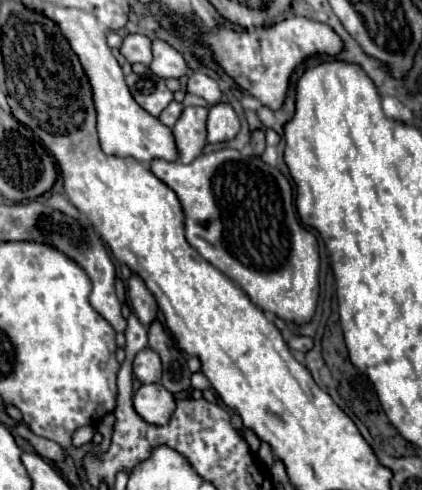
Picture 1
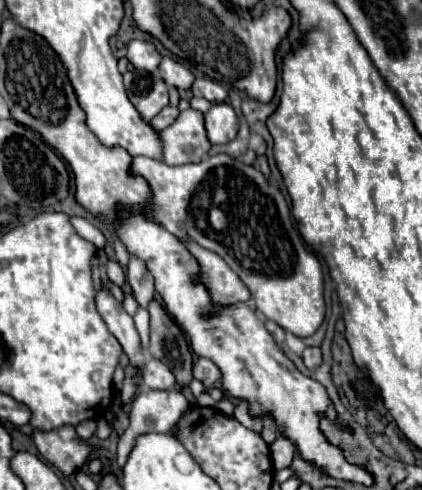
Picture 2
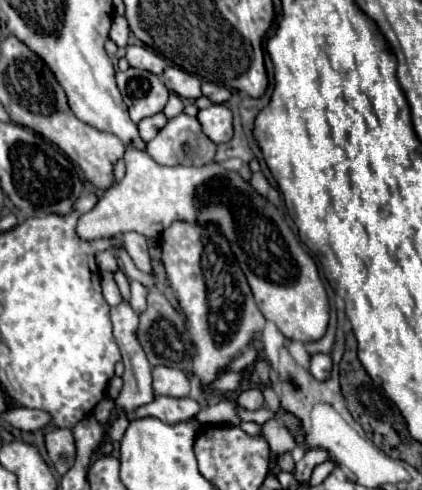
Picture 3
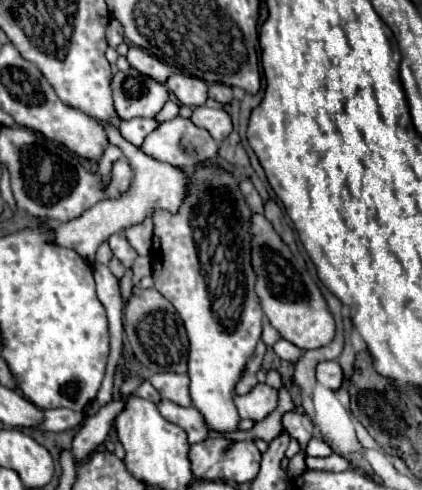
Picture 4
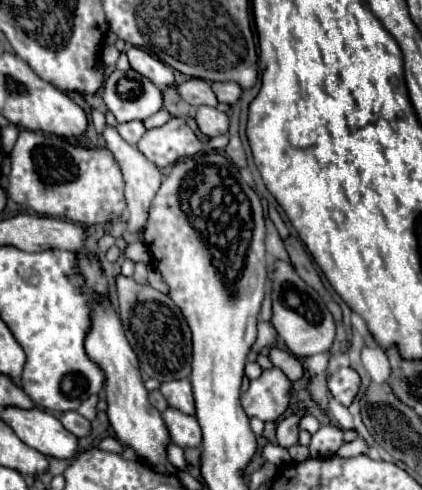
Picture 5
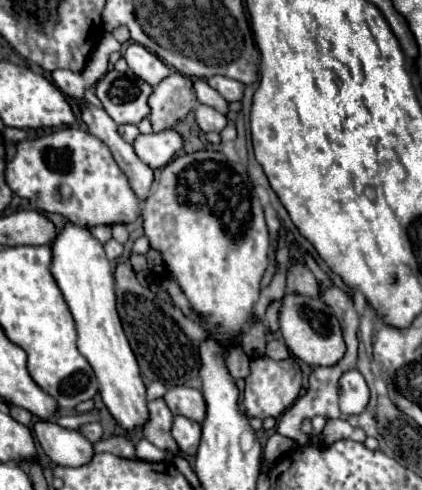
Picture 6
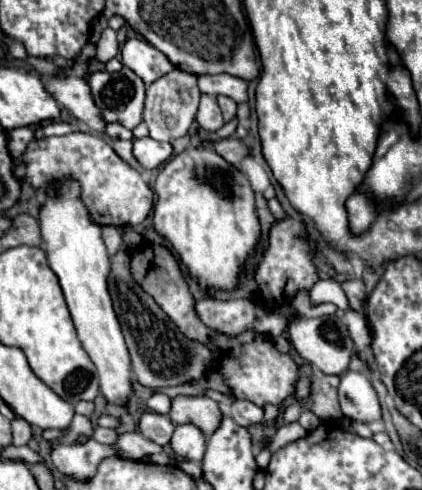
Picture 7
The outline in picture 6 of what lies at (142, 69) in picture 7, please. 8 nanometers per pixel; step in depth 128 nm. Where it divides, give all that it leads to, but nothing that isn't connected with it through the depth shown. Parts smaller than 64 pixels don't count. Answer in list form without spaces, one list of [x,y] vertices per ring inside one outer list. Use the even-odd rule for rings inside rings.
[[[132,42],[126,52],[124,58],[128,62],[128,68],[140,76],[142,80],[146,80],[150,86],[158,86],[166,76],[170,76],[170,68],[154,54],[150,54],[144,46]]]

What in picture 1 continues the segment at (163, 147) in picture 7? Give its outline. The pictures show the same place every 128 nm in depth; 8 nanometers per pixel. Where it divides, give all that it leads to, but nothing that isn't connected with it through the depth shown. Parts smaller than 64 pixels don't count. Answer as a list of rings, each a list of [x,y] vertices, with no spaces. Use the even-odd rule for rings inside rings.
[[[188,106],[184,108],[176,126],[172,128],[180,152],[180,162],[188,164],[202,154],[206,146],[206,116],[208,116],[208,108]]]

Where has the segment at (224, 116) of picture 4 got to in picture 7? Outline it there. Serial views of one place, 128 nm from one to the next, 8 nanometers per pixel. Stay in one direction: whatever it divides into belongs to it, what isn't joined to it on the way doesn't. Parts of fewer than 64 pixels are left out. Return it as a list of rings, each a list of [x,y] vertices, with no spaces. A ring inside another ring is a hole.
[[[202,94],[202,100],[200,100],[200,106],[198,106],[198,112],[196,112],[196,122],[208,130],[208,132],[216,132],[224,126],[224,120],[222,120],[222,112],[214,100],[214,96],[208,96],[208,94]]]

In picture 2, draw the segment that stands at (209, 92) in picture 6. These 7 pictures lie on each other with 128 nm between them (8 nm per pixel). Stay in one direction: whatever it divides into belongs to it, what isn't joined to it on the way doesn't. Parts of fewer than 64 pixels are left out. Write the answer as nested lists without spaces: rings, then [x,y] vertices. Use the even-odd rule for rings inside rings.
[[[170,56],[162,58],[160,76],[164,78],[164,82],[168,86],[176,86],[176,88],[190,88],[192,80],[194,80],[194,74],[184,64],[180,64],[178,60],[174,60]]]

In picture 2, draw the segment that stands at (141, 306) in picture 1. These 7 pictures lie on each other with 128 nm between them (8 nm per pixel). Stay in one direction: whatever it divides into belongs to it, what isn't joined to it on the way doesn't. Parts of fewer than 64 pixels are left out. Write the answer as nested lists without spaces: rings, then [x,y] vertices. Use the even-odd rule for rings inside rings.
[[[130,256],[126,278],[138,306],[146,308],[154,300],[154,280],[152,280],[152,274],[144,268],[144,262],[140,258]]]

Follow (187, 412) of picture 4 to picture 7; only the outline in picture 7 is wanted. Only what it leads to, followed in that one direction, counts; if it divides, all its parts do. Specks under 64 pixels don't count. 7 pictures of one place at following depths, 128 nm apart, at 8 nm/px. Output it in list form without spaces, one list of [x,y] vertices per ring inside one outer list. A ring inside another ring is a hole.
[[[194,424],[176,426],[172,442],[170,442],[176,458],[186,458],[186,460],[194,460],[194,462],[202,460],[204,444],[206,444],[206,438],[200,432],[200,428],[196,428]]]

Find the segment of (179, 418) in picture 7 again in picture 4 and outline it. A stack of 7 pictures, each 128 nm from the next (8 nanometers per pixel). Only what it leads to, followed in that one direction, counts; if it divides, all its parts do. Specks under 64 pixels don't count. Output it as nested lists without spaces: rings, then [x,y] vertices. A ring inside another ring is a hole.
[[[160,372],[160,374],[152,374],[150,382],[164,400],[172,400],[180,406],[190,406],[190,392],[188,392],[190,380],[186,374]]]

